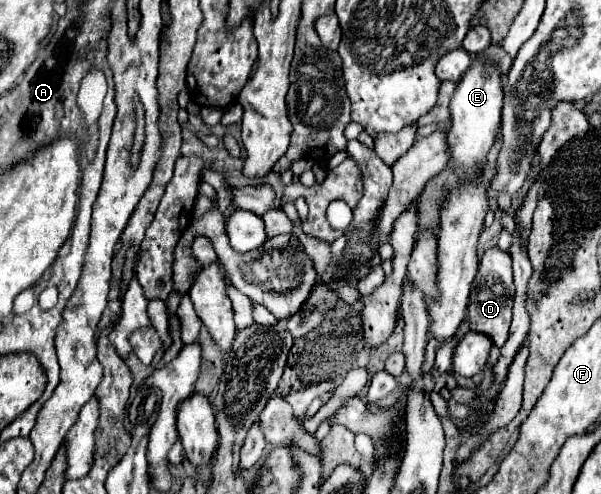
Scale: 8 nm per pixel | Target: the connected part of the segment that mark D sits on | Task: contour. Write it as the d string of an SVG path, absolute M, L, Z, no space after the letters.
M491 247L485 251L485 255L481 259L485 259L485 261L483 261L481 269L477 271L475 281L471 285L471 295L469 295L469 305L467 305L467 321L473 331L491 337L493 345L501 347L509 333L511 309L513 309L513 299L515 299L511 257L509 257L509 253L501 251L499 247Z

